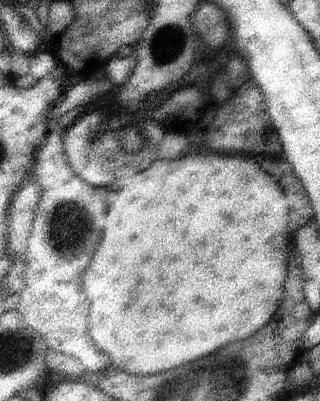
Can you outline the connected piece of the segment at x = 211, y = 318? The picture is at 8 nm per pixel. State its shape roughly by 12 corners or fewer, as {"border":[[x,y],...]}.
{"border":[[251,156],[155,160],[83,272],[89,336],[163,374],[281,306]]}

